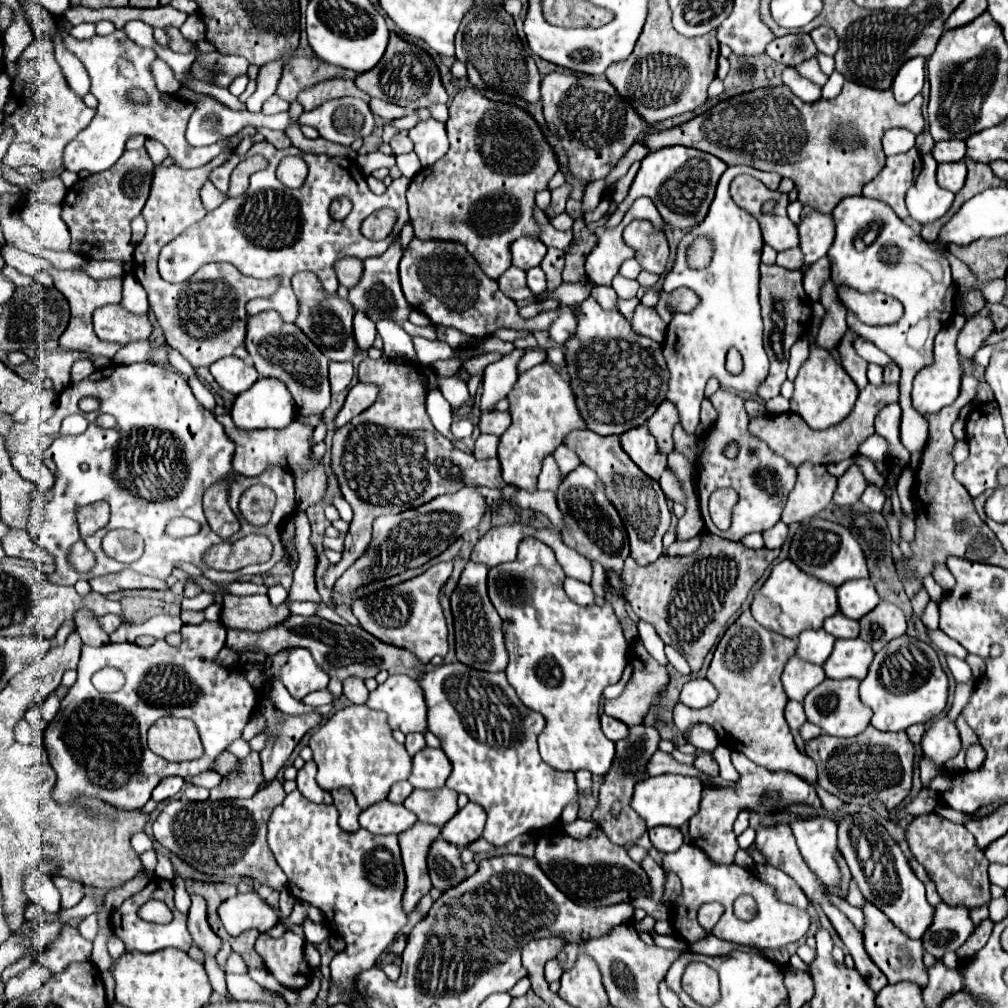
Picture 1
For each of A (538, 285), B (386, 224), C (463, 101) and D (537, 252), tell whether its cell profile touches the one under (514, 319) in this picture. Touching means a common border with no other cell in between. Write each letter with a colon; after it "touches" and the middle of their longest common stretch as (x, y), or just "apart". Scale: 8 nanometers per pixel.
A: apart
B: apart
C: touches (467, 252)
D: apart

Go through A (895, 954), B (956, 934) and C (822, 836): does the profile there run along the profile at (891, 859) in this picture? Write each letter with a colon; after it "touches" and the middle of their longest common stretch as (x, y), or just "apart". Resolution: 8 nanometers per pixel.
A: touches (891, 921)
B: touches (930, 924)
C: touches (836, 840)

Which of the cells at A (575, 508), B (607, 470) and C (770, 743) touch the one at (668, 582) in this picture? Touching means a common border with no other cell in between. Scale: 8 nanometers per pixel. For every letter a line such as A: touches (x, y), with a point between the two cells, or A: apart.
A: touches (621, 571)
B: touches (644, 565)
C: touches (721, 635)

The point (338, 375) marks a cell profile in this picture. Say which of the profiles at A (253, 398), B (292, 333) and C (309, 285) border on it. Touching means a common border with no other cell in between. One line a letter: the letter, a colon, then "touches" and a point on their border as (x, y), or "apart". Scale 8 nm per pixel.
A: apart
B: touches (328, 378)
C: touches (341, 361)

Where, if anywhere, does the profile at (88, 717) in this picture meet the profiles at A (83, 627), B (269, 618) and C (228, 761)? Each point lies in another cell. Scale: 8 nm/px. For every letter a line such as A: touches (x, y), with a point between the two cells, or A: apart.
A: touches (96, 646)
B: touches (222, 624)
C: touches (215, 758)

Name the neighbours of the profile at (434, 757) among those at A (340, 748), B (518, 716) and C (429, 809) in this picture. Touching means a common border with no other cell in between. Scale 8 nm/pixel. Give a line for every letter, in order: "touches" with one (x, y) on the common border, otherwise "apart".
A: touches (412, 767)
B: touches (449, 762)
C: touches (429, 789)

